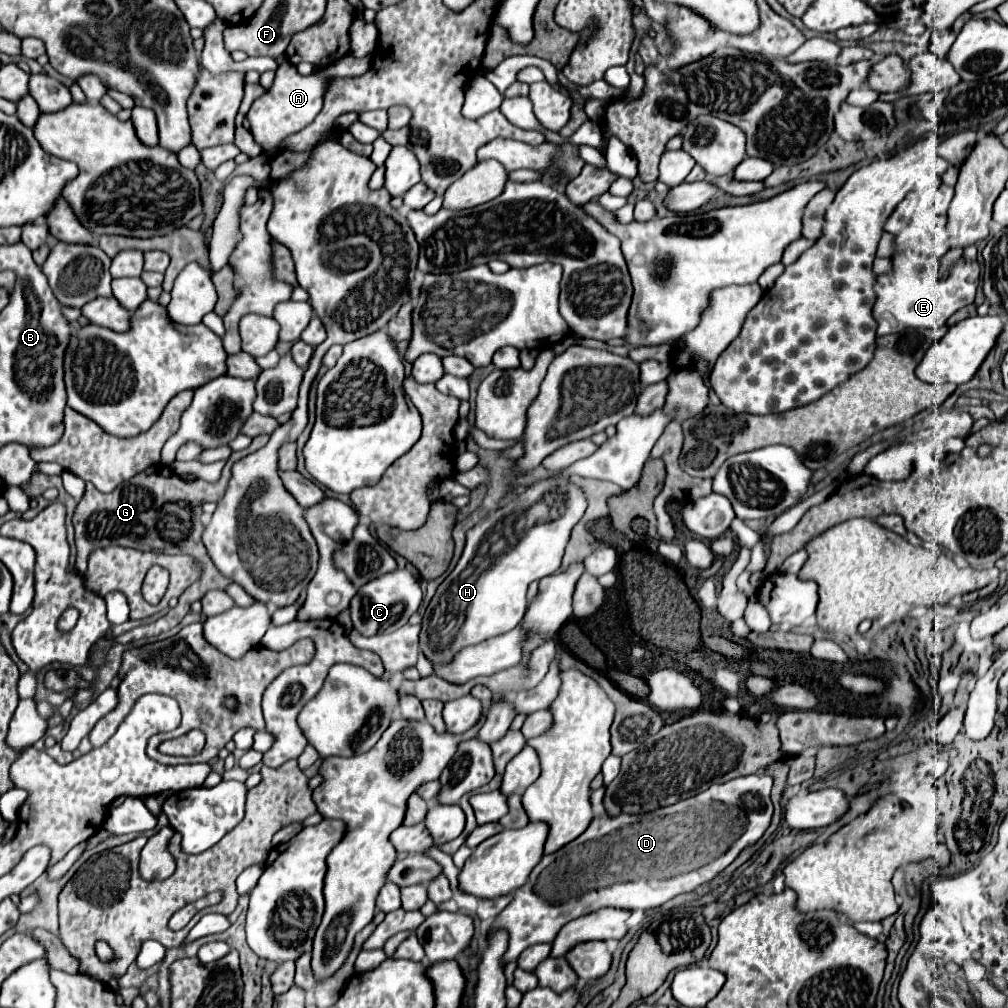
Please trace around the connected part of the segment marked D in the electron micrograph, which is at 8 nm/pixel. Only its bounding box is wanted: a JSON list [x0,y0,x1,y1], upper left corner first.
[489,774,773,964]

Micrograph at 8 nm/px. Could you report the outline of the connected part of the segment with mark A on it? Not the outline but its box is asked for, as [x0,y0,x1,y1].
[247,56,371,152]

